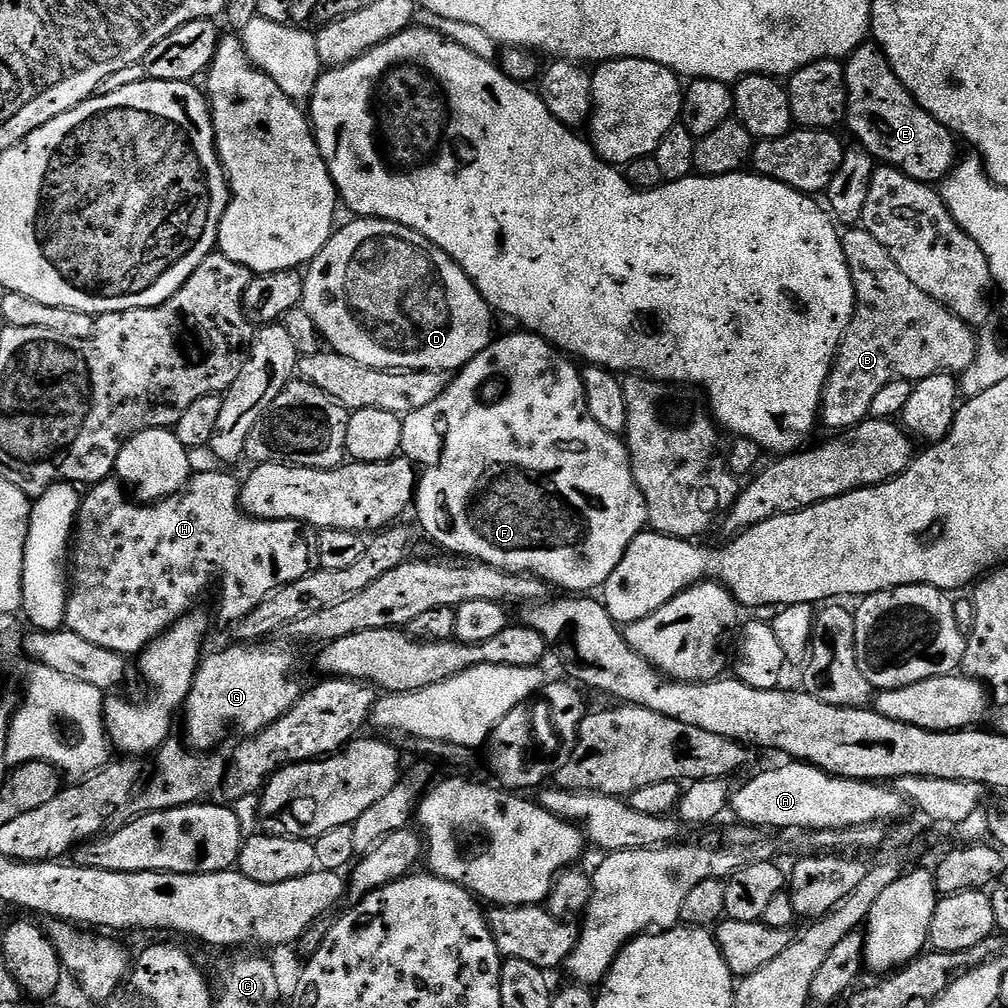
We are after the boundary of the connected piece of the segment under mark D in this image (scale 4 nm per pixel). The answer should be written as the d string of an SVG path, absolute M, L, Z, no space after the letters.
M352 218L345 228L333 231L303 277L302 307L309 312L327 347L362 366L452 374L482 354L494 339L493 309L472 285L472 279L434 242L398 222Z

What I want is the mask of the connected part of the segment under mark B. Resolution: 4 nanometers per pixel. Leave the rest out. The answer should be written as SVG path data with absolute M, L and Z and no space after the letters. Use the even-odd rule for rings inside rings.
M852 226L841 235L842 254L846 254L846 266L854 282L856 309L852 315L850 326L836 350L836 358L832 361L832 373L824 383L822 397L822 424L832 430L855 428L869 419L872 403L882 386L890 386L890 382L899 380L925 380L939 372L963 374L976 363L978 347L977 333L962 318L958 318L946 306L942 306L930 294L918 290L902 270L898 270L898 262L890 258L886 246L874 238L862 226Z

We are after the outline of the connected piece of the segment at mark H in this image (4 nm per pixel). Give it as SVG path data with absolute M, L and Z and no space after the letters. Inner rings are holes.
M221 470L210 474L195 474L173 496L155 502L137 502L130 498L129 493L112 478L91 485L83 493L80 501L80 512L76 515L74 543L70 548L70 560L74 567L70 572L68 605L64 611L67 631L86 638L86 642L94 642L94 646L102 646L102 650L114 650L122 653L125 658L132 658L132 655L135 657L137 654L143 653L149 645L159 641L160 637L193 607L191 604L211 586L212 580L220 579L220 616L228 623L228 626L234 626L242 618L246 618L246 614L250 614L250 610L254 610L254 606L258 606L258 602L262 602L270 594L274 594L274 590L278 590L290 582L298 582L298 578L313 571L317 533L309 525L297 520L257 520L256 517L248 515L243 508L234 503L234 484L232 488L232 480L226 472Z

